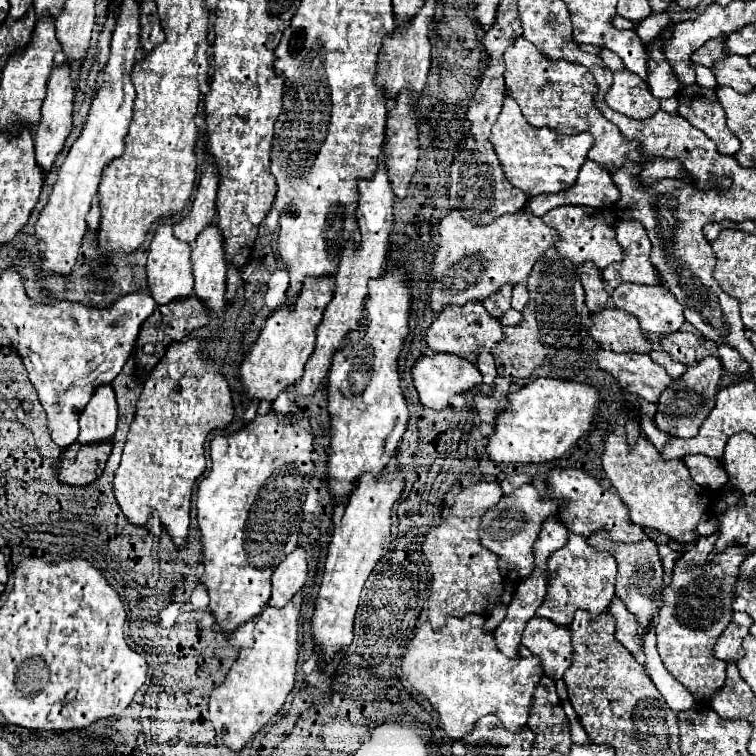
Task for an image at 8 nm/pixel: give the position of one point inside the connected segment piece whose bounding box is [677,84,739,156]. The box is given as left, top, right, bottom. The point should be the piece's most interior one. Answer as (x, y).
(699, 105)

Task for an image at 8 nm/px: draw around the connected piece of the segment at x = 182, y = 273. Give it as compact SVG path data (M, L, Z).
M161 224L155 232L155 238L149 248L149 260L147 260L147 288L157 300L157 304L167 304L173 300L189 298L193 292L193 272L191 272L191 248L187 242L181 242L173 236L171 226Z

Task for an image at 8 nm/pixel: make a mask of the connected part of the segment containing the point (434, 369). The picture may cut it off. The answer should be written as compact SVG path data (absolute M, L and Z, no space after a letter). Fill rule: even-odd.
M423 354L421 358L415 360L415 364L411 368L411 376L413 376L413 386L419 394L421 404L427 408L433 408L433 410L447 408L451 396L463 394L463 392L471 390L473 386L481 384L481 372L477 370L477 366L471 364L469 360L463 360L453 354L433 354L433 356Z

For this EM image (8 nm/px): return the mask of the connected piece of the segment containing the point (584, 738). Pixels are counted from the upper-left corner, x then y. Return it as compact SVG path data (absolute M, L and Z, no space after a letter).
M569 722L569 728L571 728L571 738L573 738L573 742L577 742L577 744L591 744L591 742L589 742L589 736L585 734L585 730L581 728L579 722Z

